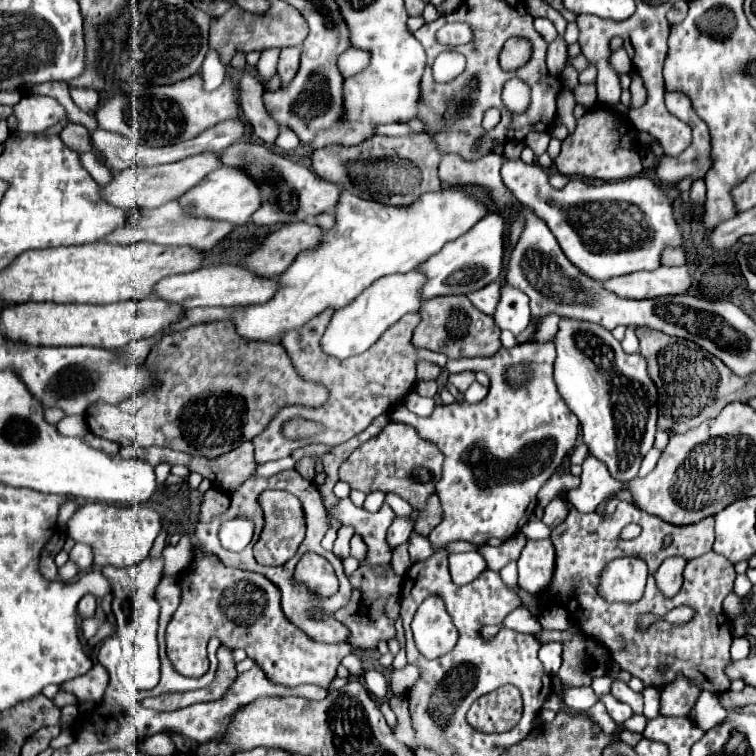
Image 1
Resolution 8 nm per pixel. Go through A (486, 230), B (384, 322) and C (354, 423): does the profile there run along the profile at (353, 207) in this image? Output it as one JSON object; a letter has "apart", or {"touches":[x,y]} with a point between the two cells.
{"A":{"touches":[453,240]},"B":{"touches":[372,283]},"C":{"touches":[305,322]}}

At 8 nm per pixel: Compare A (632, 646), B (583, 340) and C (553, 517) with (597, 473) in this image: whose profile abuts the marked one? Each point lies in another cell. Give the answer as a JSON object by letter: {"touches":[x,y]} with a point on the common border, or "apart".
{"A":{"touches":[580,511]},"B":{"touches":[606,467]},"C":{"touches":[567,501]}}

